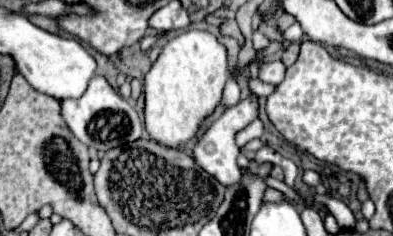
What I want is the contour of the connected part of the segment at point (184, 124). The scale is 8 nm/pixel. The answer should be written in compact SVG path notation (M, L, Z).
M185 30L171 38L145 76L145 128L149 136L167 148L179 148L191 140L203 118L219 106L227 76L227 48L211 32Z

